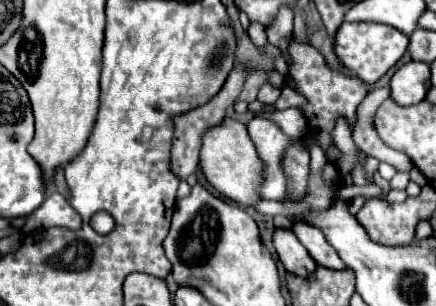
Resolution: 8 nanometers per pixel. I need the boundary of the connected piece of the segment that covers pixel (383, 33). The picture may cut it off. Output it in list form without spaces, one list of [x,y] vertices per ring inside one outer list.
[[[342,23],[334,39],[334,53],[338,61],[354,71],[366,85],[376,83],[390,67],[394,67],[398,59],[406,53],[406,47],[408,37],[402,35],[398,29],[382,23]]]

